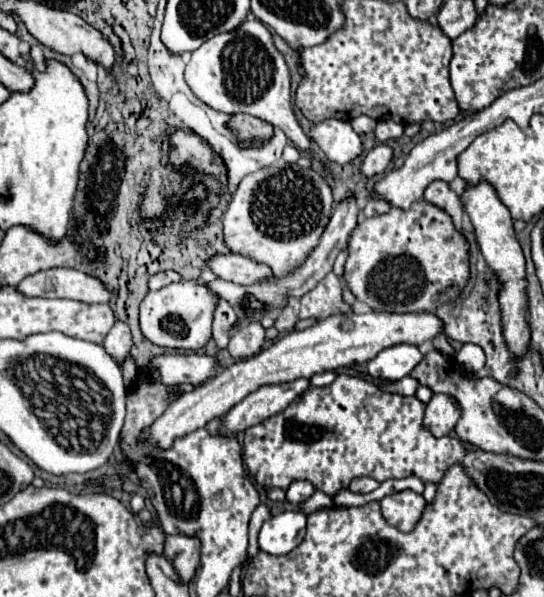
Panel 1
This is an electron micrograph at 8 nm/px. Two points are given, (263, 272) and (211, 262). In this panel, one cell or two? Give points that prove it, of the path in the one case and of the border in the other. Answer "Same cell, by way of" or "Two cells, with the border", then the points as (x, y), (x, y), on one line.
Same cell, by way of (237, 269)

